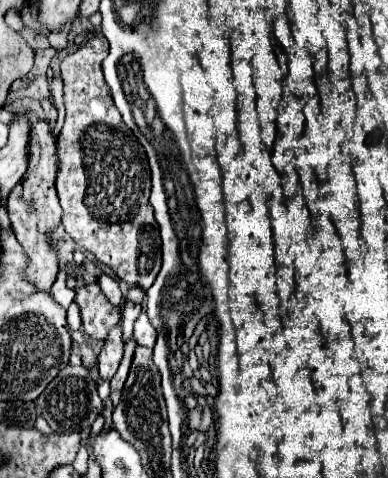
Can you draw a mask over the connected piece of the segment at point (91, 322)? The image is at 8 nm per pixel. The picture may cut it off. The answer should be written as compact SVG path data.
M96 282L82 286L74 302L80 306L84 332L94 340L104 340L108 332L120 324L120 308L108 302Z

